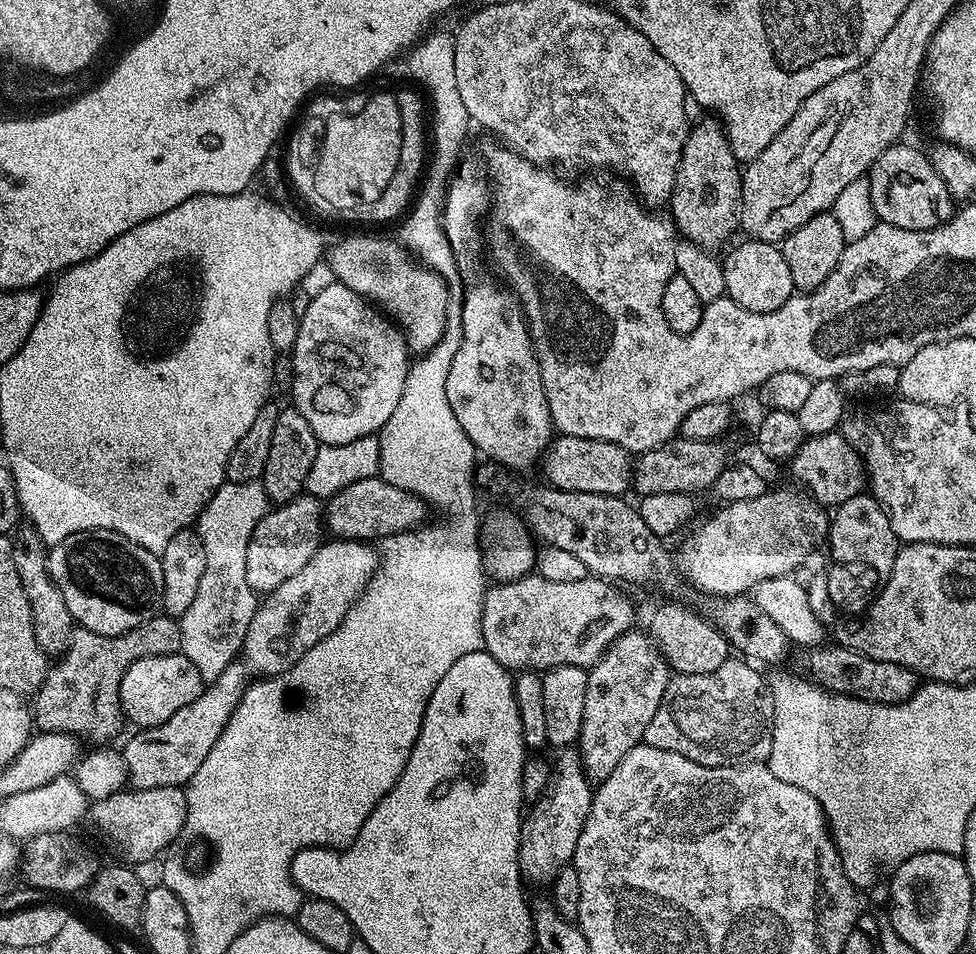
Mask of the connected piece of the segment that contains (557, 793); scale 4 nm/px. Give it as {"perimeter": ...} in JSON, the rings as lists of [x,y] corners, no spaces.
{"perimeter":[[[564,750],[559,753],[560,761],[555,761],[554,771],[548,785],[548,791],[527,809],[520,825],[520,875],[525,881],[533,880],[536,884],[547,885],[555,880],[561,868],[571,865],[572,855],[578,846],[578,834],[582,834],[582,826],[592,805],[593,785],[590,777],[579,766],[579,753]]]}

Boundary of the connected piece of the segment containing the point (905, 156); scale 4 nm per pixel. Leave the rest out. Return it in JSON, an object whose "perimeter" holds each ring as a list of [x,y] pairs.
{"perimeter":[[[904,143],[891,144],[866,173],[874,214],[879,223],[898,226],[902,230],[937,228],[954,215],[952,195],[946,190],[946,182],[942,182],[938,170],[934,170],[931,159]]]}

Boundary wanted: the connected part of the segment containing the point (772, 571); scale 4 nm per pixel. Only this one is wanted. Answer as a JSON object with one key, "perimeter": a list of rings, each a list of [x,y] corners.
{"perimeter":[[[792,488],[765,490],[753,500],[733,500],[725,503],[717,516],[712,516],[692,537],[688,545],[678,552],[678,568],[700,591],[711,596],[738,596],[755,589],[758,582],[766,578],[791,577],[792,572],[816,547],[828,538],[830,516],[816,499],[807,491],[795,492]]]}

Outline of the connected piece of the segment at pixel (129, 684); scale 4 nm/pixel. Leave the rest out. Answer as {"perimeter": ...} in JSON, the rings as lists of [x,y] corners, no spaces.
{"perimeter":[[[182,654],[147,656],[135,660],[120,683],[120,705],[124,719],[129,725],[137,724],[140,730],[157,728],[166,722],[166,718],[170,718],[170,714],[178,714],[182,706],[190,706],[190,702],[194,702],[205,687],[206,680],[198,674],[198,666],[194,666],[194,662]]]}

